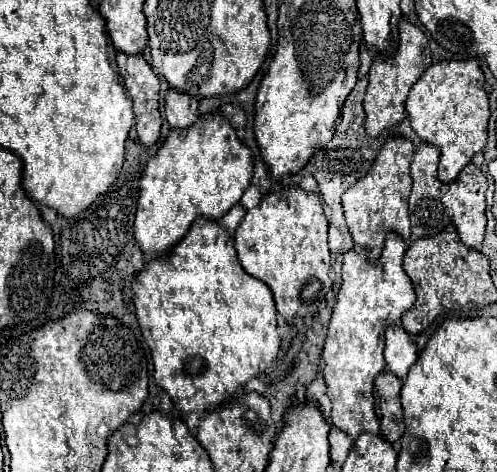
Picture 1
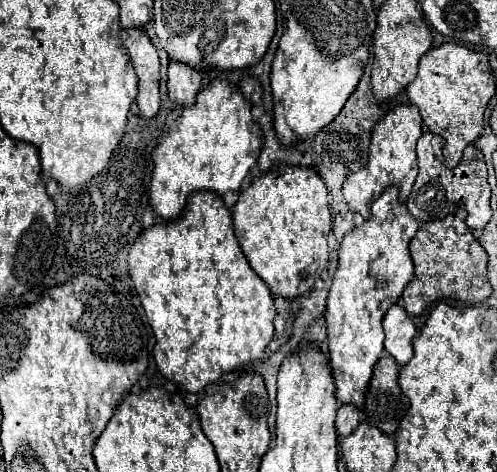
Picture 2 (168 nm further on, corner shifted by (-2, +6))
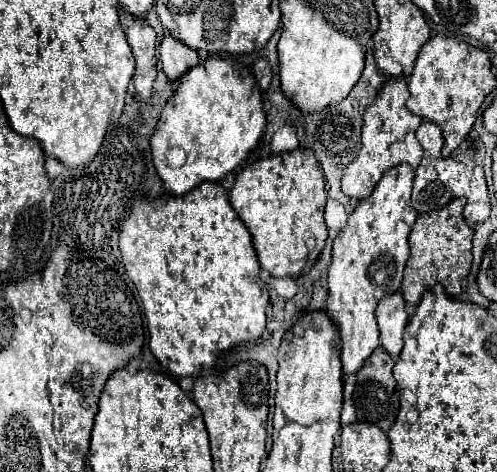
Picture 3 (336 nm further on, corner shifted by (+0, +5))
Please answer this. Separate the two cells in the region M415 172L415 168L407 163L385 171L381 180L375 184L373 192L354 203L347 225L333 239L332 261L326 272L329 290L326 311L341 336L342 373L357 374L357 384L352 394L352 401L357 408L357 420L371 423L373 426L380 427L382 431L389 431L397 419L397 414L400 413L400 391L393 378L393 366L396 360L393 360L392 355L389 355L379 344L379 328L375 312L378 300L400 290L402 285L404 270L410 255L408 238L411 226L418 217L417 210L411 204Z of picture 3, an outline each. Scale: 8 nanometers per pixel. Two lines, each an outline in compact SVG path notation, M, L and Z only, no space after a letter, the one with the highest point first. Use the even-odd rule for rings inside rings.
M407 163L385 171L381 180L375 184L373 192L354 203L347 225L333 239L332 261L326 272L329 290L326 311L341 336L340 358L344 375L355 374L358 369L361 369L362 363L370 357L371 352L380 346L379 328L375 316L378 300L401 288L404 270L410 255L408 238L411 226L418 217L417 210L411 204L415 172L415 168Z
M377 346L371 352L361 369L356 371L357 384L352 394L352 401L357 408L357 420L371 423L373 426L380 427L382 431L389 431L400 413L400 391L397 382L393 378L393 366L396 360L392 359L385 348Z

